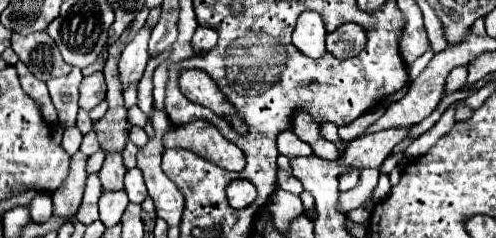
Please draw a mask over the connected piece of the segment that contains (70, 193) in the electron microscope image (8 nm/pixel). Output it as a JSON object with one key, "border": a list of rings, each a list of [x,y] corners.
{"border":[[[74,153],[70,161],[70,173],[68,179],[64,181],[64,187],[52,195],[54,199],[54,215],[70,219],[76,215],[80,203],[82,203],[82,193],[84,193],[84,183],[86,183],[86,155],[84,153]]]}

